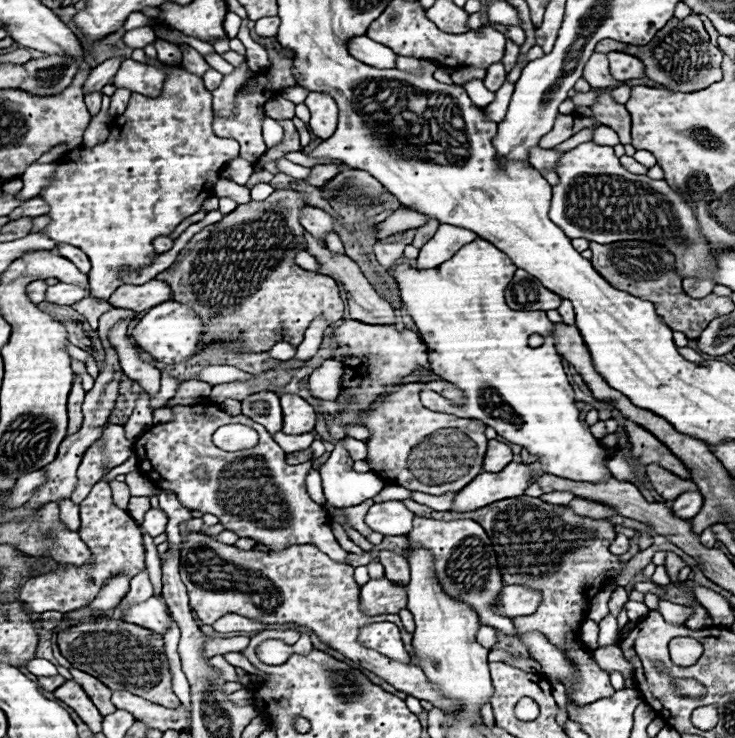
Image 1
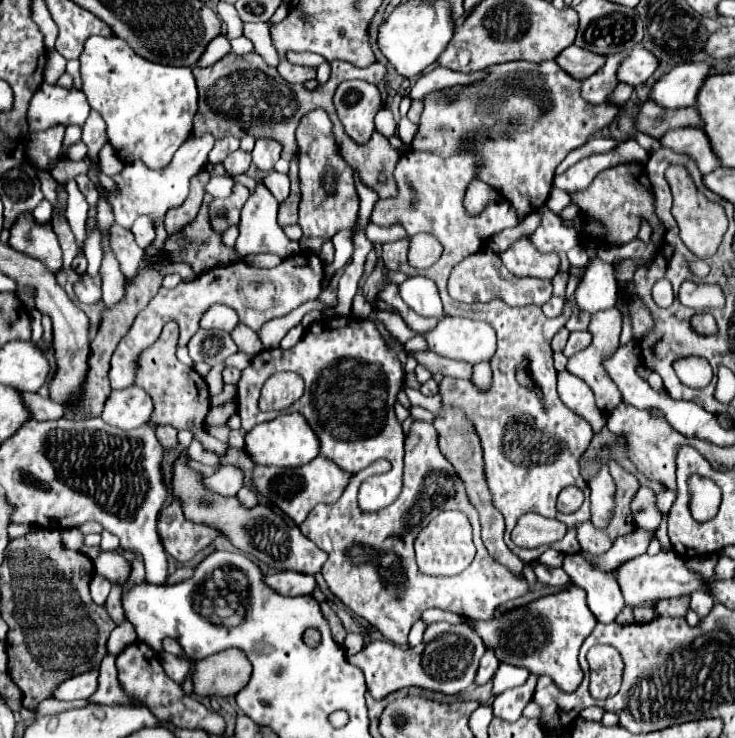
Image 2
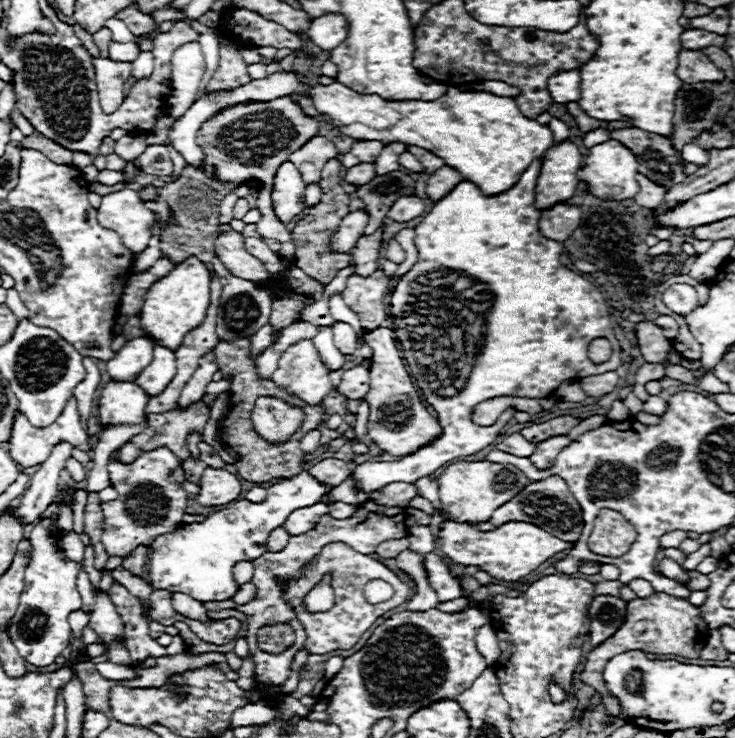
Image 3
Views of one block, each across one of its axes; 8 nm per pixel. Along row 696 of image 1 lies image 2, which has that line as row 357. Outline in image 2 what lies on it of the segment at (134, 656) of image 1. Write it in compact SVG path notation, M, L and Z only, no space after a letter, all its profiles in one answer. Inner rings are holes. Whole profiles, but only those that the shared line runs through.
M158 338L158 342L142 354L140 362L140 372L138 372L138 386L144 388L152 400L154 400L154 414L152 414L152 424L162 426L170 424L178 430L192 430L194 436L212 452L222 456L228 448L228 444L218 442L204 430L204 416L210 410L210 394L204 378L194 370L184 366L182 362L176 360L176 340L174 338Z

